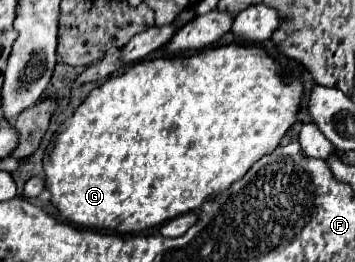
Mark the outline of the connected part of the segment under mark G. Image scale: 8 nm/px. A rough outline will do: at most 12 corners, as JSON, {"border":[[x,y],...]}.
{"border":[[233,42],[61,124],[51,202],[137,234],[271,154],[303,82]]}

